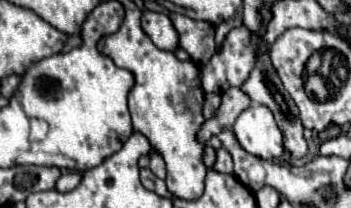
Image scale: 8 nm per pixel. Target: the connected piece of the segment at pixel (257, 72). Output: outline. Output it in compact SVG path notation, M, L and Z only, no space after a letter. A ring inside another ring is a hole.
M262 46L260 48L260 58L250 74L250 78L242 84L242 90L252 98L254 104L264 104L272 110L276 122L278 122L278 128L282 130L284 134L284 148L292 154L292 158L304 158L308 154L308 144L306 144L306 138L304 138L304 126L302 126L302 120L298 118L298 108L294 106L294 100L290 98L290 94L284 90L282 82L278 80L274 68L272 68L272 62L270 62L270 56L266 52L266 48Z

